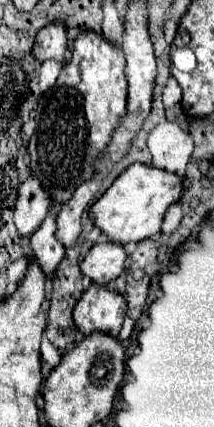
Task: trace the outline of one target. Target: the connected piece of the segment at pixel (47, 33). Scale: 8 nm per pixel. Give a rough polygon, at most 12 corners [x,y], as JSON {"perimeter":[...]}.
{"perimeter":[[46,25],[32,49],[34,57],[64,61],[66,27]]}

